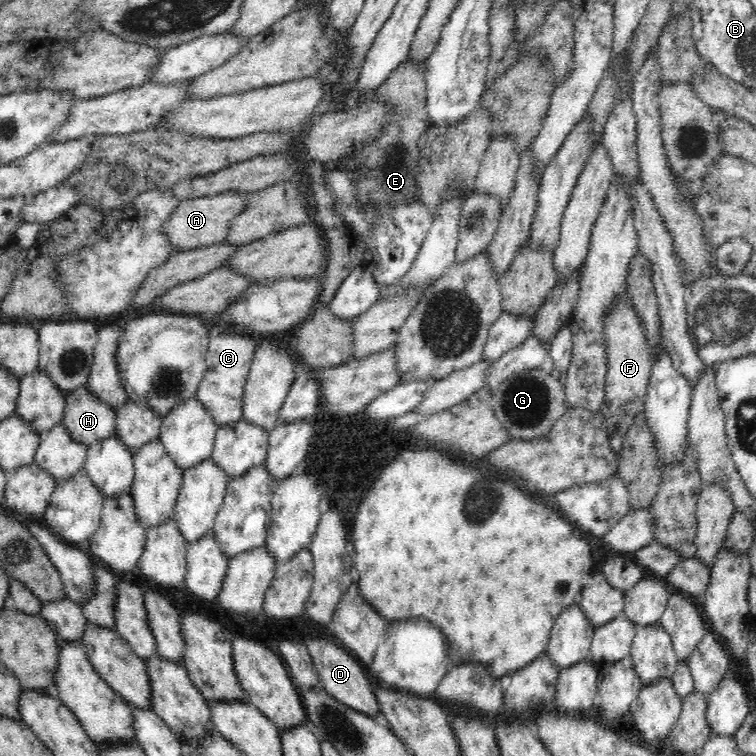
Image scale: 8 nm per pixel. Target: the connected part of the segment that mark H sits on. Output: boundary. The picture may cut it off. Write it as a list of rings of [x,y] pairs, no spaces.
[[[86,386],[68,392],[65,397],[61,423],[76,442],[89,446],[115,434],[116,411],[99,402]]]

